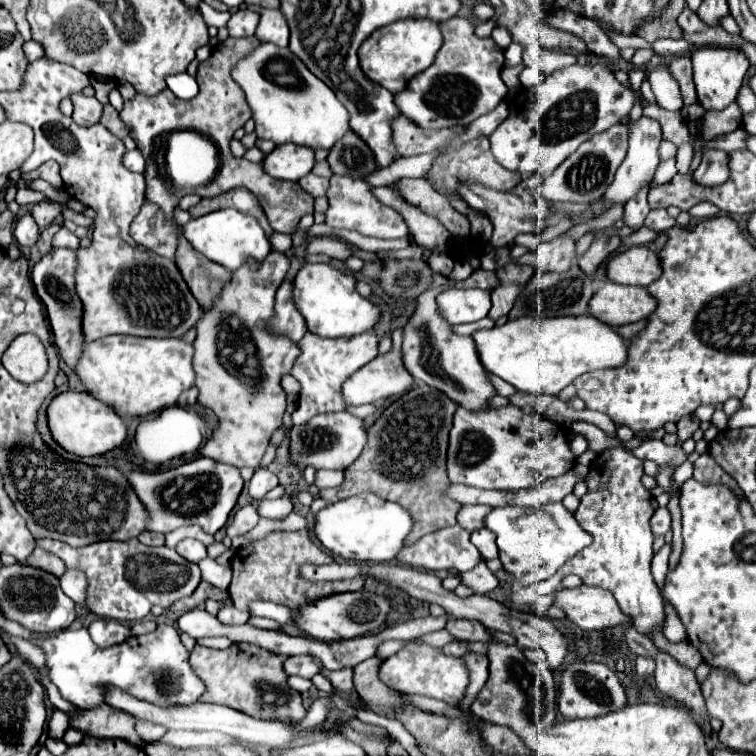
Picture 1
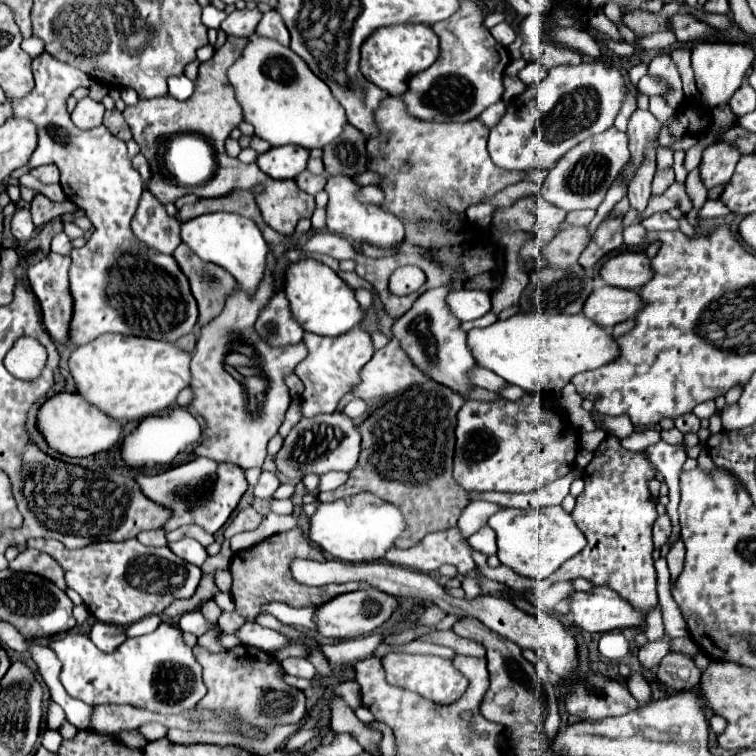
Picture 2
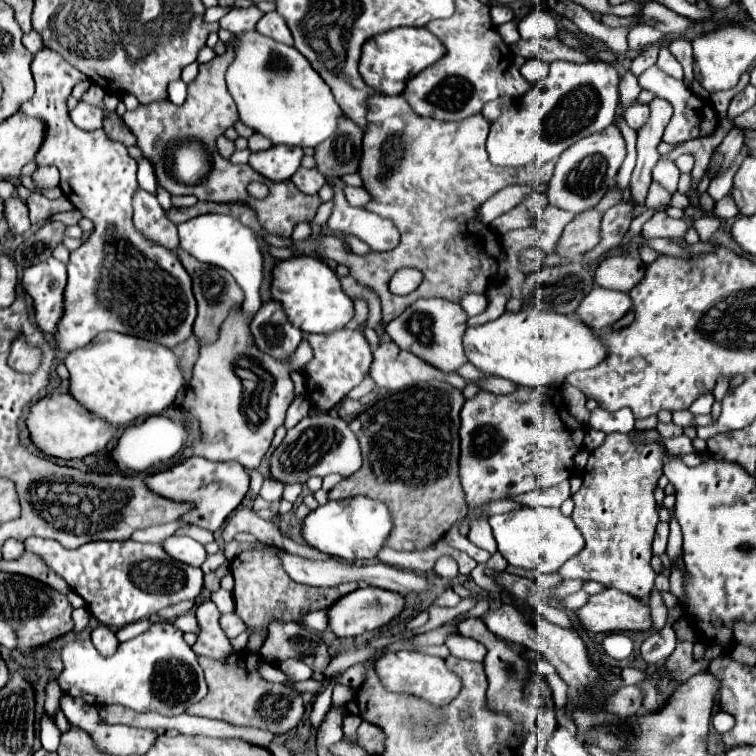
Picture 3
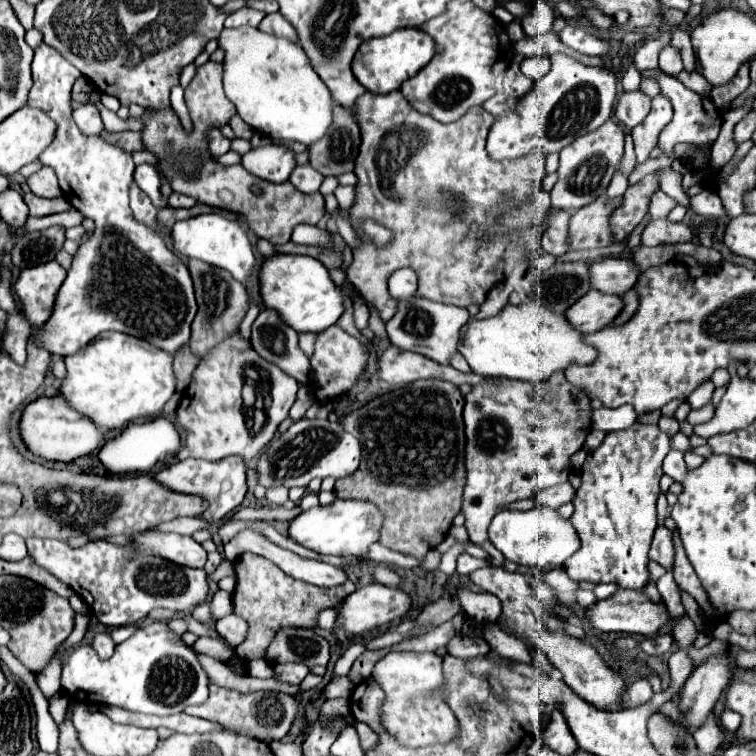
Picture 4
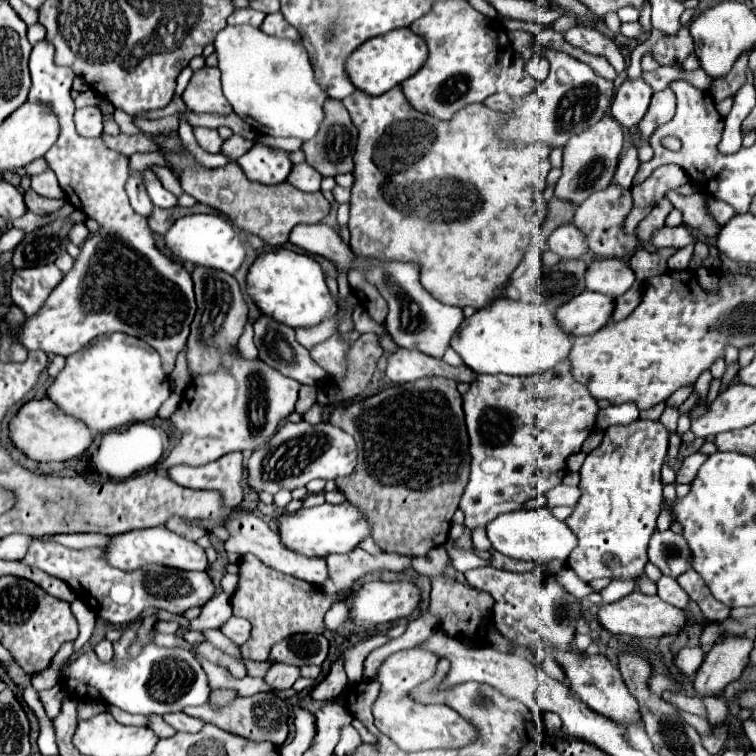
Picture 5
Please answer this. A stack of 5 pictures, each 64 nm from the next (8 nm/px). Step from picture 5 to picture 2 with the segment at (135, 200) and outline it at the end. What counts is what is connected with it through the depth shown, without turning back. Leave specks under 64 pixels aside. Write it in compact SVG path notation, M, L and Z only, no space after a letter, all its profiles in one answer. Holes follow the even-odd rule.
M144 190L140 206L132 218L132 232L140 242L148 244L148 248L162 254L172 254L182 242L180 222L170 218L164 206L148 190Z

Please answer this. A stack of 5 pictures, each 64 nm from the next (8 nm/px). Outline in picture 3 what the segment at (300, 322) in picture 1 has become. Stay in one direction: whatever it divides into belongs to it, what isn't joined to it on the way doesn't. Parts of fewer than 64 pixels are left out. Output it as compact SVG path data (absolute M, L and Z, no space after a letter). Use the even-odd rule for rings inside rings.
M278 300L264 302L256 312L250 328L260 350L274 358L290 356L304 338L302 330L288 322L288 316L284 314L284 308Z

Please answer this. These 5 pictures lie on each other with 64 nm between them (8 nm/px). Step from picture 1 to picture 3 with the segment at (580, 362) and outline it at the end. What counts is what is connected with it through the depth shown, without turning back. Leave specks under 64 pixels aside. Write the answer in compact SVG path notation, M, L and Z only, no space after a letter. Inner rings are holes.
M522 308L516 314L504 312L494 322L468 328L464 334L464 350L468 360L482 372L528 388L562 386L570 372L594 368L608 356L608 348L600 342L598 334L582 320L536 308Z

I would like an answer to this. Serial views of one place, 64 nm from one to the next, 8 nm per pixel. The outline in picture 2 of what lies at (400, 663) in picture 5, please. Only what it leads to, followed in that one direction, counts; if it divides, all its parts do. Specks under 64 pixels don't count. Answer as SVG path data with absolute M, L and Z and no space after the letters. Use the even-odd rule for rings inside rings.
M392 652L392 654L386 654L382 658L382 666L384 666L384 672L386 672L388 684L412 690L412 692L416 692L416 694L420 694L424 698L434 700L436 704L452 704L452 702L456 702L464 694L464 690L468 686L466 676L462 672L456 672L456 666L452 664L452 660L440 658L440 656Z

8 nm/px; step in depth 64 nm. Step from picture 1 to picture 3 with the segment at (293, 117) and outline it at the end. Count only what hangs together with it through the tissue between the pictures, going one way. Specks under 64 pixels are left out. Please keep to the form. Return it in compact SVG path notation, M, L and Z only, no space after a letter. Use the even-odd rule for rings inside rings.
M220 28L218 34L224 44L236 38L236 58L228 66L226 84L238 106L240 120L246 126L266 136L272 144L302 148L316 148L316 144L328 140L336 132L342 108L336 104L328 84L294 46L276 42L256 30L234 36Z

